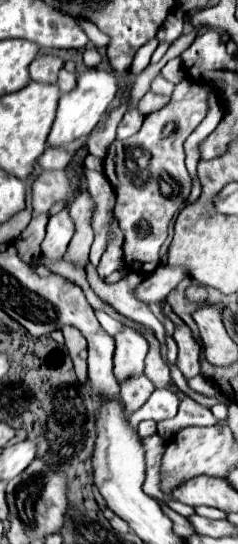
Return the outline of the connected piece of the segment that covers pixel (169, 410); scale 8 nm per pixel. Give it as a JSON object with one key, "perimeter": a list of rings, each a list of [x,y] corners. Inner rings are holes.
{"perimeter":[[[155,390],[151,394],[151,398],[143,404],[141,410],[137,410],[135,414],[129,416],[131,420],[131,428],[137,432],[137,426],[141,420],[167,420],[173,418],[179,407],[179,399],[177,395],[169,390]]]}

